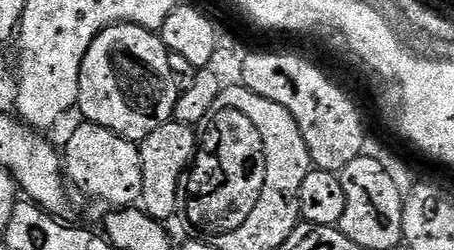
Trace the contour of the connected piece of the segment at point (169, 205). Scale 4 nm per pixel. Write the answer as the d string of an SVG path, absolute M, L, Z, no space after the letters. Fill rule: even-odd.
M171 119L156 127L156 131L152 131L152 135L148 135L138 145L142 168L140 205L152 219L170 223L174 216L179 216L182 183L194 160L194 154L198 152L198 139L195 126Z

